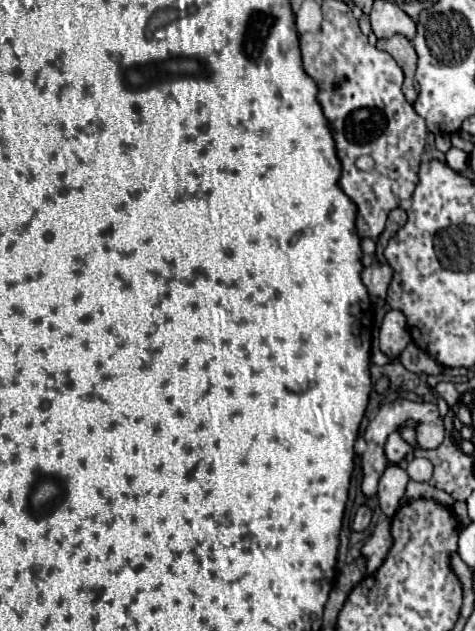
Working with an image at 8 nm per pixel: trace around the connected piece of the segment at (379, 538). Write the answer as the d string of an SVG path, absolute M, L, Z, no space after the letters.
M381 519L381 521L377 523L371 539L365 543L365 547L363 547L363 551L361 551L361 553L367 557L367 571L369 571L369 573L375 573L375 571L381 567L381 563L383 563L385 555L389 553L391 545L393 545L391 519Z

